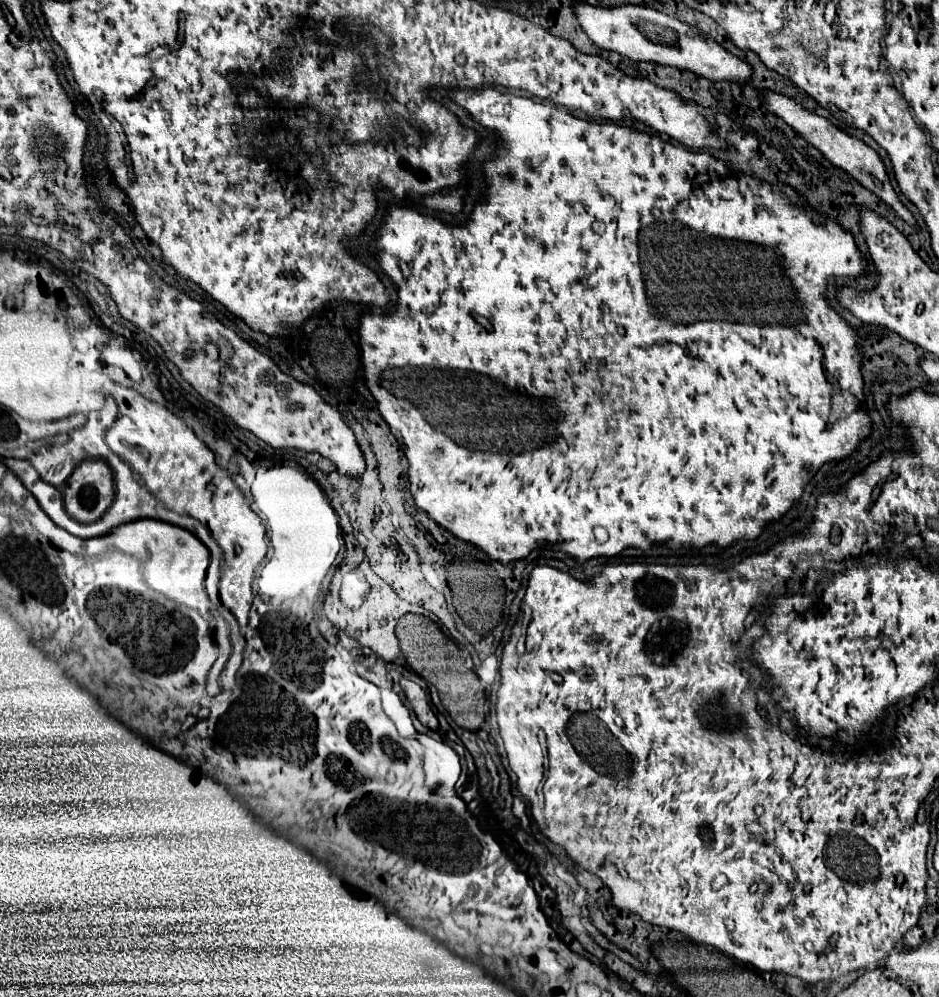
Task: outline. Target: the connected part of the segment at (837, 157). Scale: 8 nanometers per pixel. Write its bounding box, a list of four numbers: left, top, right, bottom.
[764,91,918,229]

